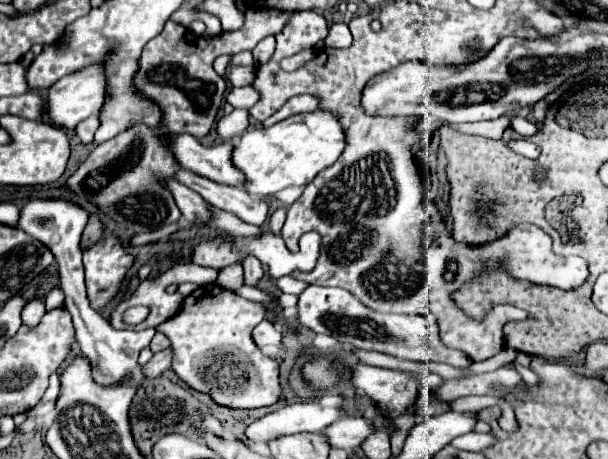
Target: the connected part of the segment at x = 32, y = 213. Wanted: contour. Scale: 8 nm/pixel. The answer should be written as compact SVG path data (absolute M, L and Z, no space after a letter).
M54 198L28 200L22 206L20 218L18 218L18 228L34 236L42 244L46 244L58 262L60 288L66 296L66 308L70 310L72 320L74 320L76 340L84 356L90 360L94 382L100 386L116 386L116 384L124 384L138 370L138 354L144 346L150 344L152 336L156 334L156 328L146 328L142 332L116 330L110 326L108 320L92 312L88 304L88 296L86 296L84 266L82 266L82 252L80 252L80 236L86 224L88 224L86 208L80 208L78 204L68 202L68 200L54 200Z

